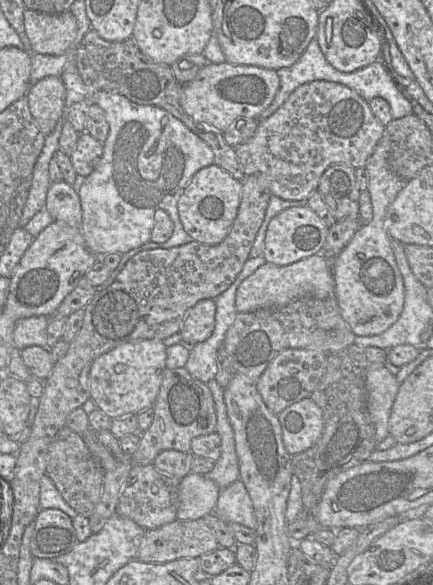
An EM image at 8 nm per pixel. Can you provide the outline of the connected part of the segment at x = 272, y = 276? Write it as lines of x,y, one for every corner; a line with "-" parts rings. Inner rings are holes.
318,253
286,266
266,262
239,285
235,306
238,313
244,313
262,308
282,307
303,297
327,299
334,295
331,263
328,258

